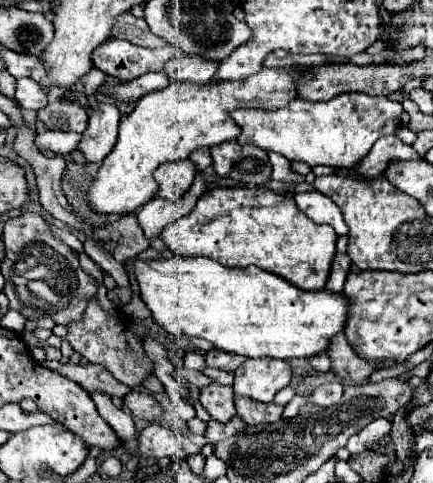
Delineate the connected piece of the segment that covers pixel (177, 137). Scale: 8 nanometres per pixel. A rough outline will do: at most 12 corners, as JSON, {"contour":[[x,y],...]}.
{"contour":[[303,65],[147,93],[87,191],[119,217],[155,197],[153,171],[235,141],[239,107],[285,107]]}

